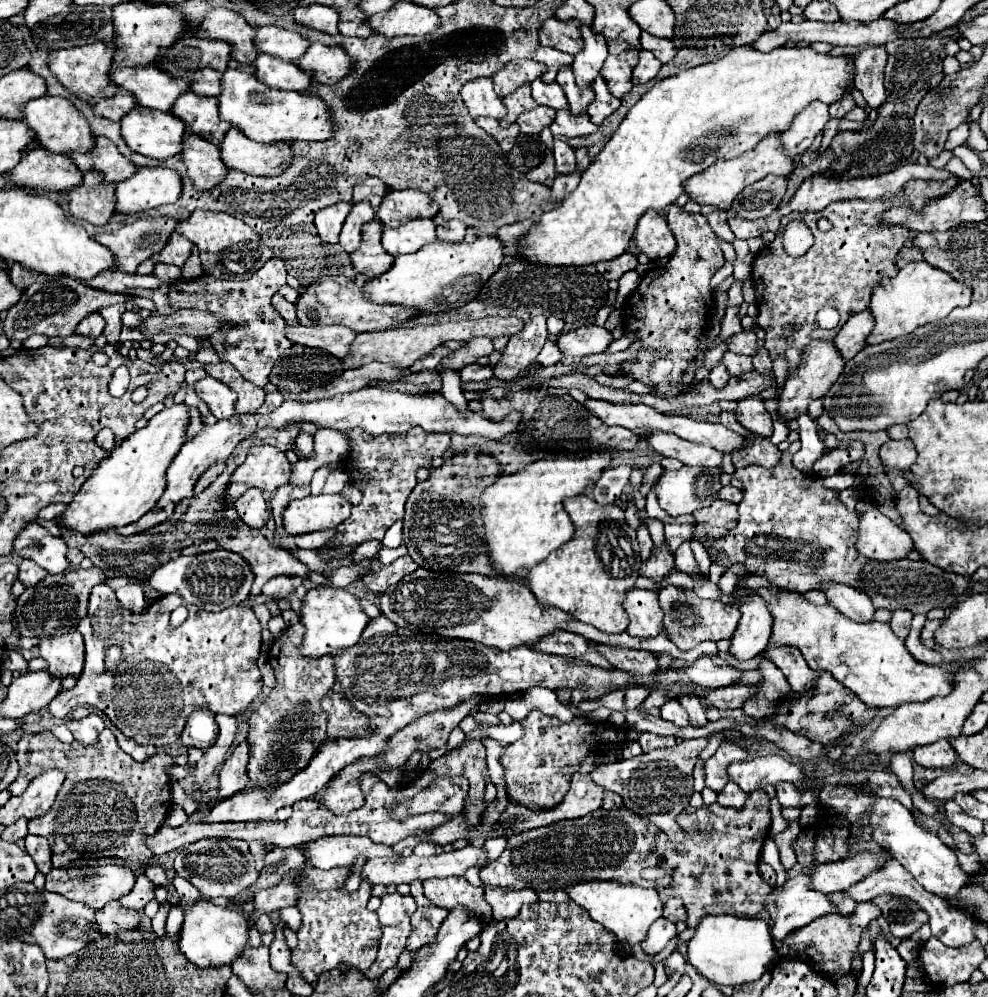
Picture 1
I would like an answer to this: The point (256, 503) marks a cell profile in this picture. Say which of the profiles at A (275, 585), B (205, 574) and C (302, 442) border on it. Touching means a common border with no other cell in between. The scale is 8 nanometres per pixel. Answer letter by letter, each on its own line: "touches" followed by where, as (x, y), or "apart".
A: apart
B: apart
C: apart

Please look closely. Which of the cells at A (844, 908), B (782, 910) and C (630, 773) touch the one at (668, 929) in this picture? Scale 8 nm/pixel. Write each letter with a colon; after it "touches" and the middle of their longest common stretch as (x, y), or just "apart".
A: apart
B: apart
C: apart

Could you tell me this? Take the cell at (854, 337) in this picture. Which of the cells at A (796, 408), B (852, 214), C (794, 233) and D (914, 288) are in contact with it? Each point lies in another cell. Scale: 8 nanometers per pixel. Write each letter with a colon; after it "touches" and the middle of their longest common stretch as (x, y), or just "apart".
A: touches (838, 350)
B: touches (846, 321)
C: apart
D: touches (874, 324)

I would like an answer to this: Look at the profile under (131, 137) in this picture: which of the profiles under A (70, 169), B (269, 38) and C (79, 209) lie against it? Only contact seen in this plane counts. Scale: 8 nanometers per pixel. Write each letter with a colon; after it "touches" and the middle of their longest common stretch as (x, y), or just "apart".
A: apart
B: apart
C: apart

